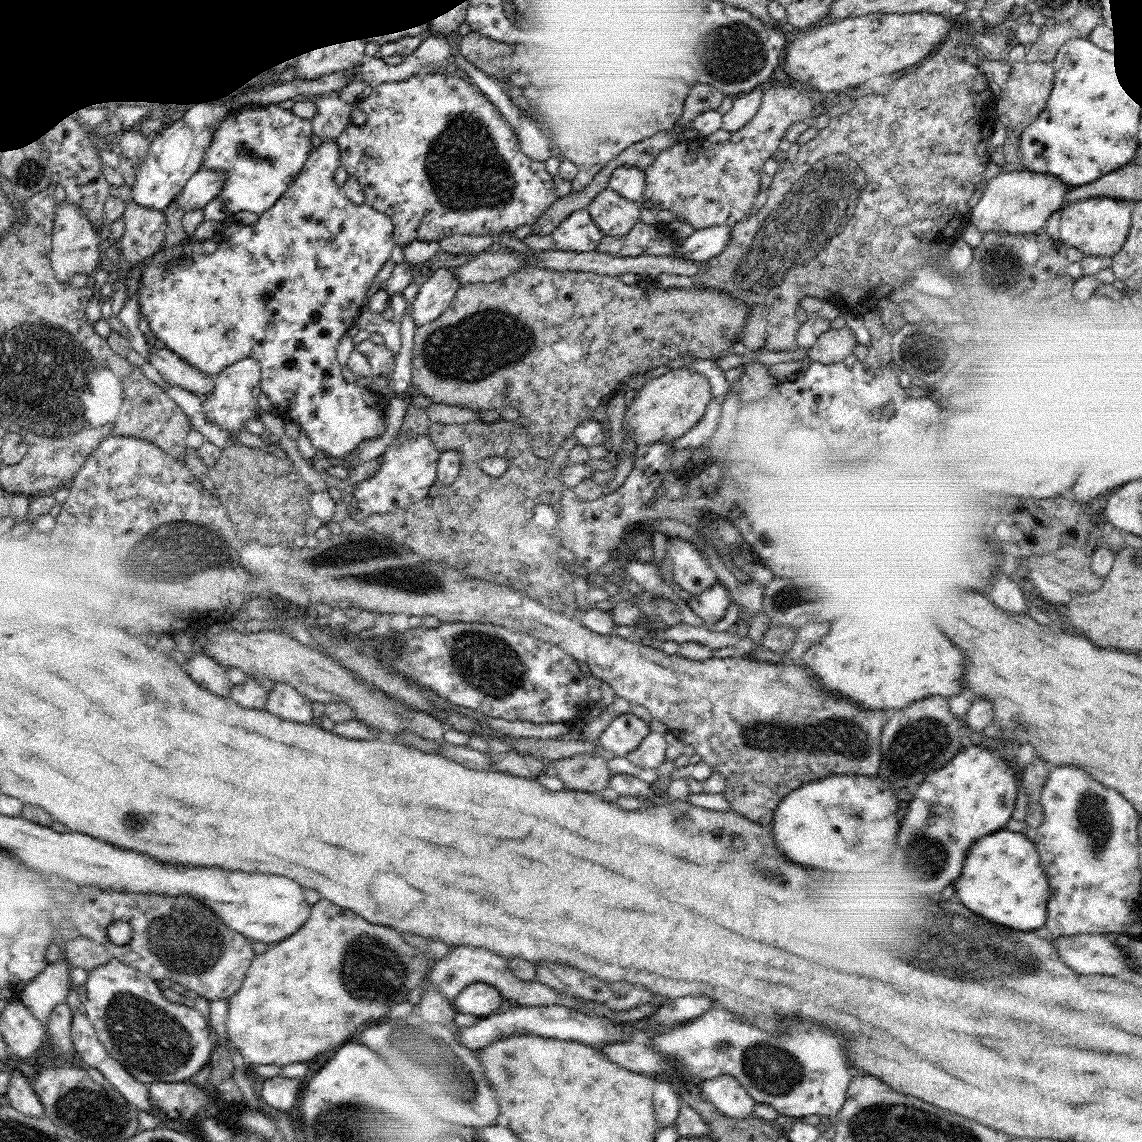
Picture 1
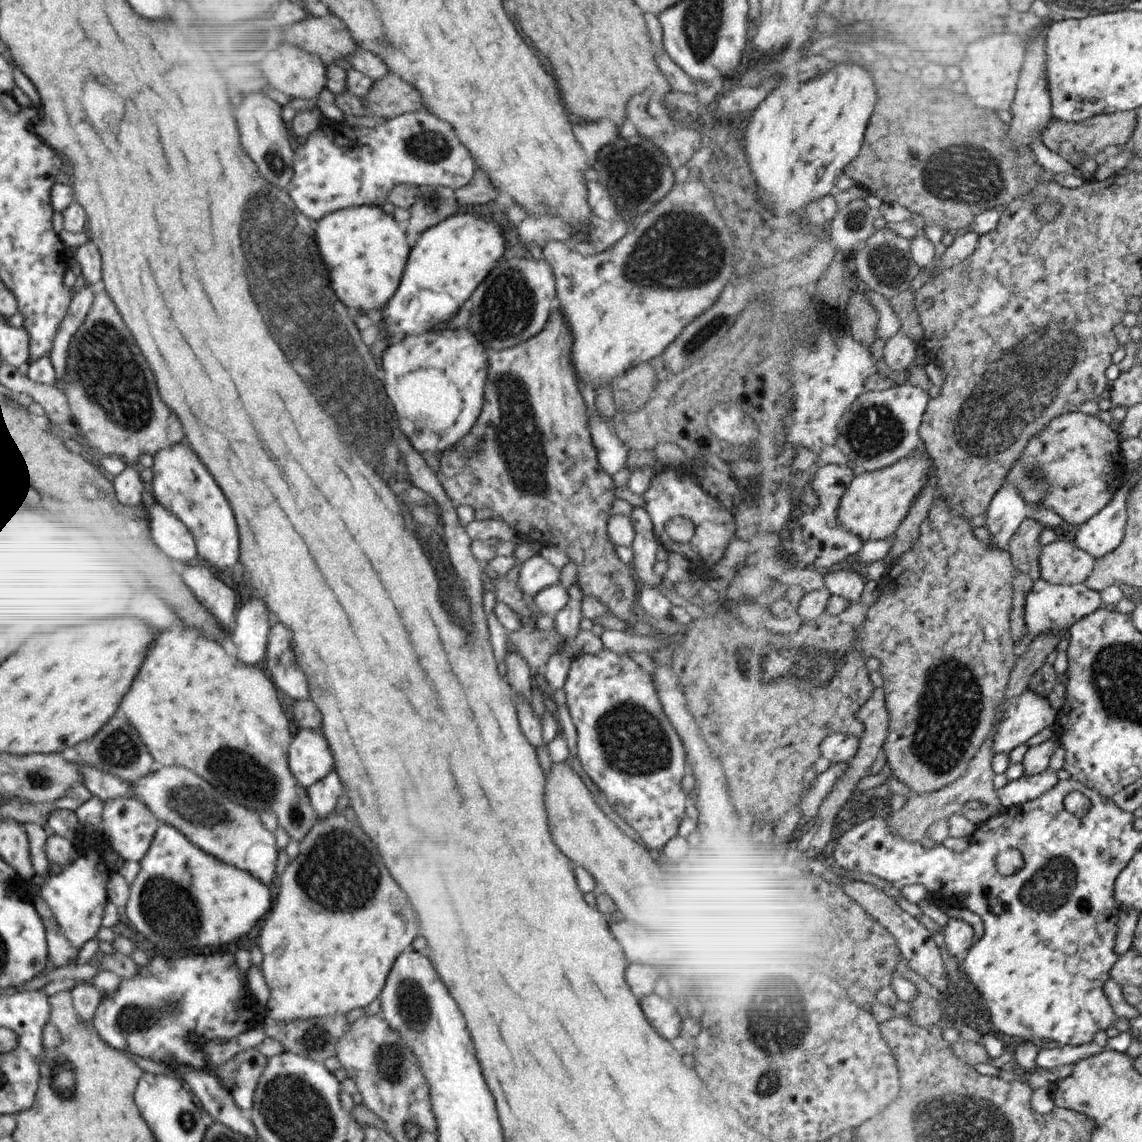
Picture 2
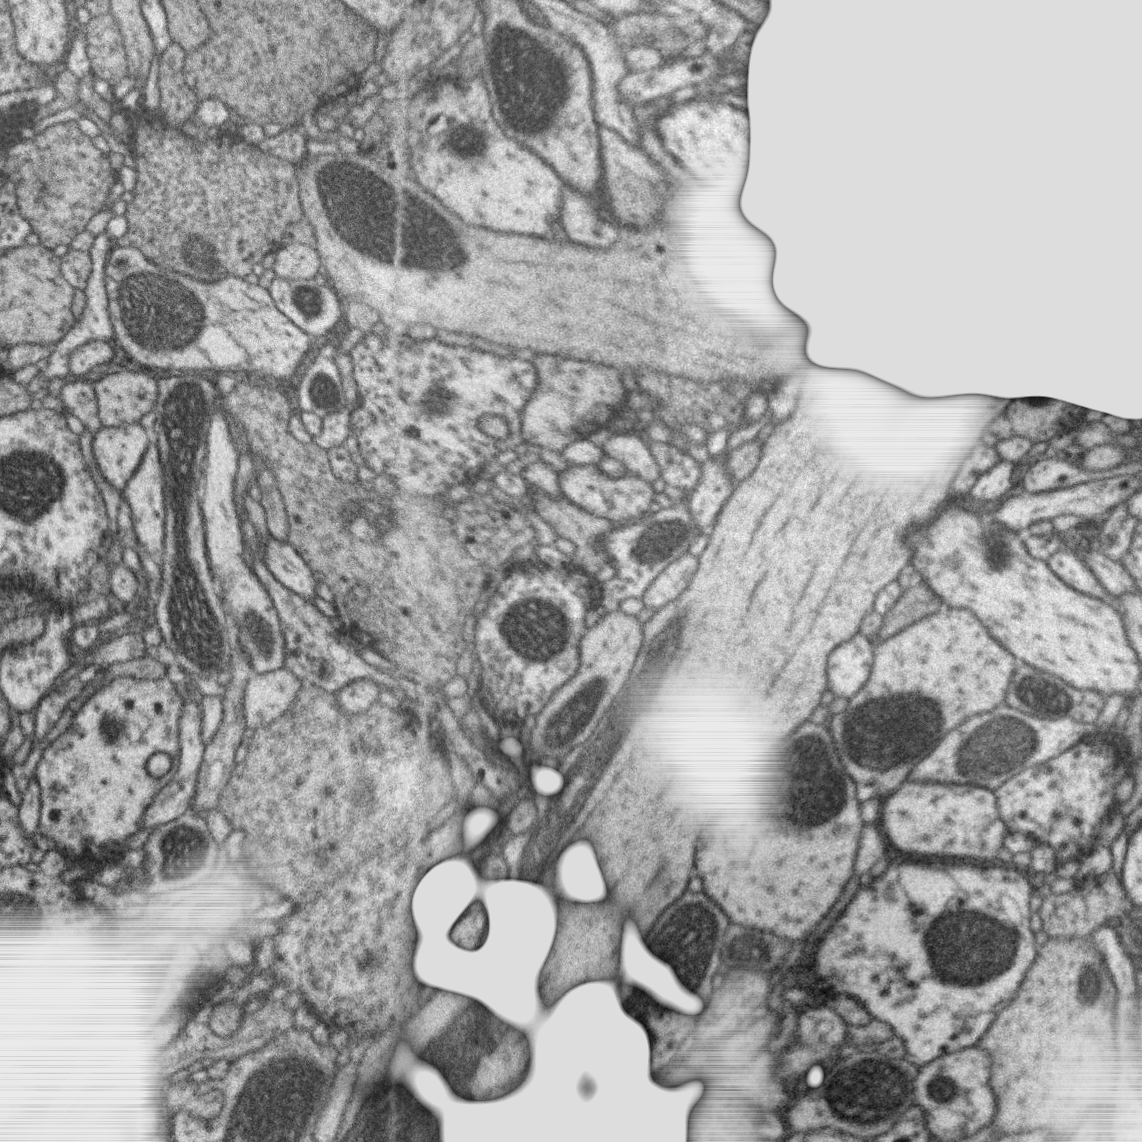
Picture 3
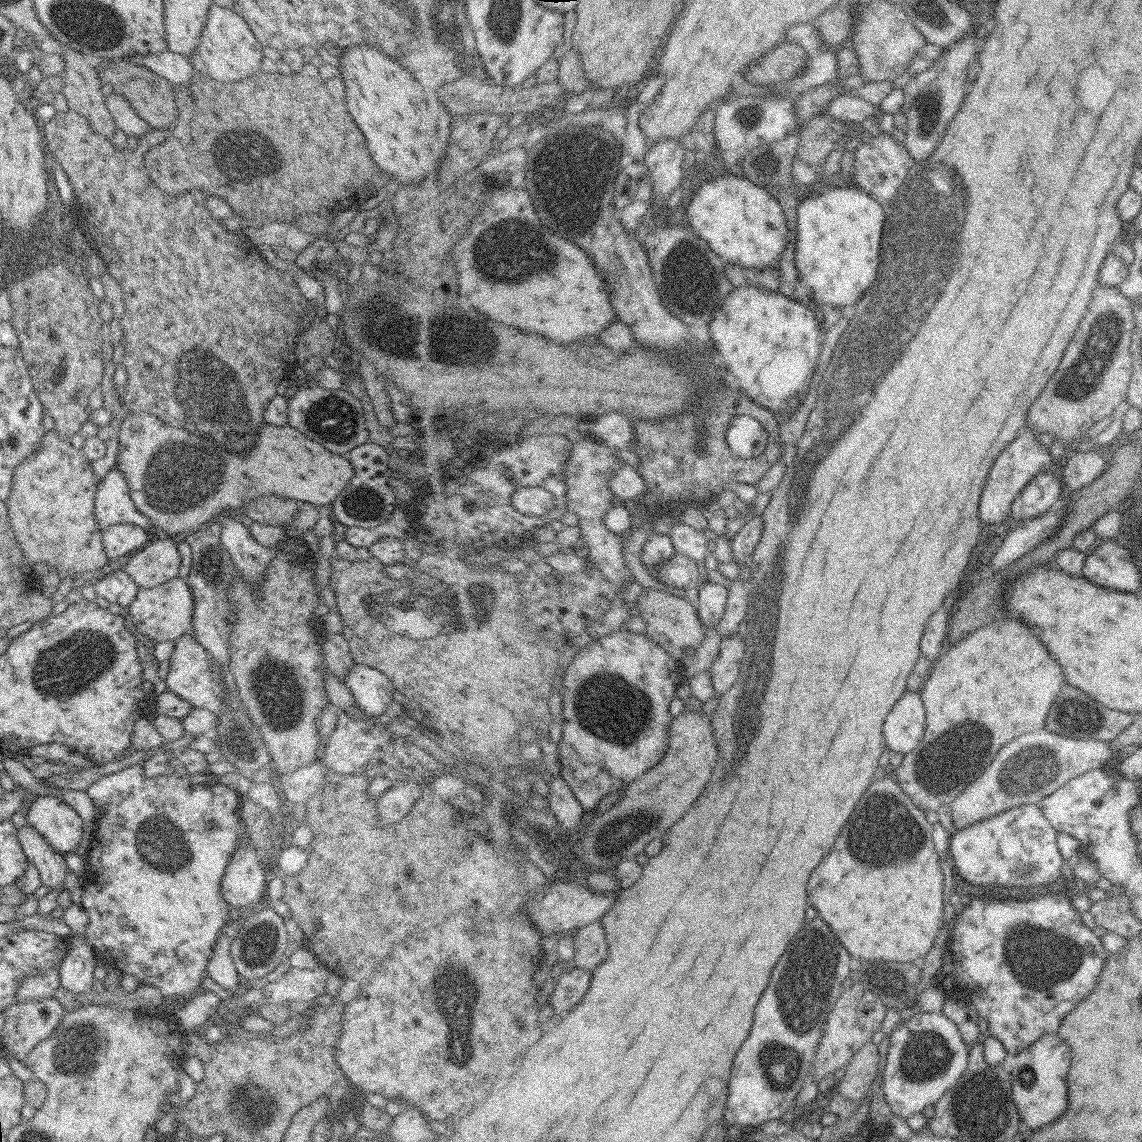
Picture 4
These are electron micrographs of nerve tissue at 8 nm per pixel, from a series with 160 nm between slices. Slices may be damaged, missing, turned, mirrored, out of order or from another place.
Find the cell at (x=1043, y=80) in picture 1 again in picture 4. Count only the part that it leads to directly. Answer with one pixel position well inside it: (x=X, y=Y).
(x=150, y=96)

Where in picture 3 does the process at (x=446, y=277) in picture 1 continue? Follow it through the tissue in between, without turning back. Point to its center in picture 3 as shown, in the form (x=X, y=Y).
(x=145, y=496)

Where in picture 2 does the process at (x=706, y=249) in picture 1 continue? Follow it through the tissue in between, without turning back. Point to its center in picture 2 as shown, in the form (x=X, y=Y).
(x=1008, y=511)

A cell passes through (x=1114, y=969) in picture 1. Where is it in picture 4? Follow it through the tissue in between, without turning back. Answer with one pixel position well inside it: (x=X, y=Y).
(x=934, y=97)

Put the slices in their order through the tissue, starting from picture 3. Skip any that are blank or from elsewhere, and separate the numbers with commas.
3, 4, 2, 1

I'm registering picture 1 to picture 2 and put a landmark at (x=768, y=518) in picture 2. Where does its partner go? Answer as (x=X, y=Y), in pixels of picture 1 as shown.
(x=686, y=502)

